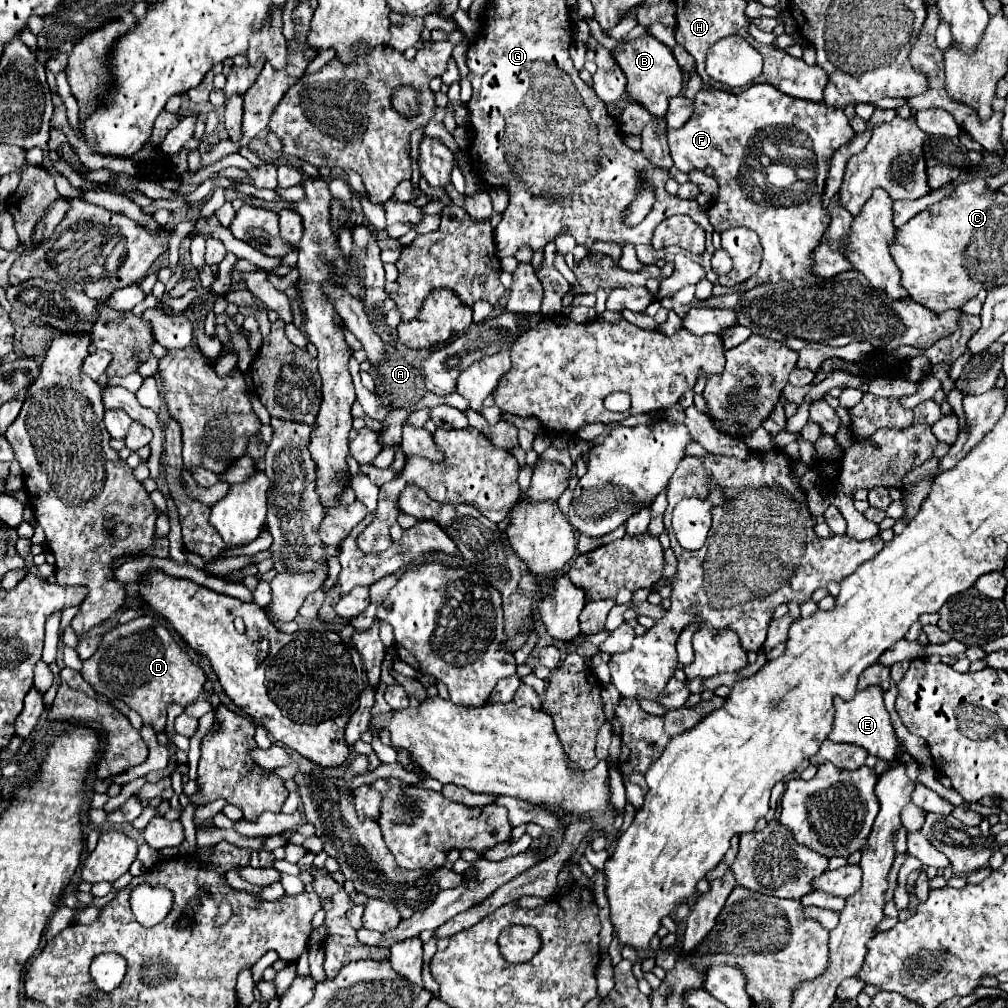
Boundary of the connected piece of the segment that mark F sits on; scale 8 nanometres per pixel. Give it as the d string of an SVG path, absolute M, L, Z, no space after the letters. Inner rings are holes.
M753 84L741 94L731 94L725 90L701 90L693 98L695 110L693 118L685 122L685 126L677 130L669 130L669 148L671 158L681 172L689 172L691 168L705 170L705 166L713 166L715 180L719 184L717 200L709 206L709 222L719 233L739 226L747 226L757 232L763 246L763 260L753 278L745 282L745 286L757 286L765 282L793 280L811 276L809 254L821 242L823 232L829 226L829 212L823 208L823 190L827 180L829 162L833 150L849 142L855 132L849 126L849 118L843 110L829 110L823 102L809 102L799 98L789 98L781 94L777 88L769 84ZM797 168L807 168L813 172L813 180L797 180Z

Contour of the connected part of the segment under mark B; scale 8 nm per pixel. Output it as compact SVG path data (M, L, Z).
M641 36L641 38L627 42L621 52L613 50L611 54L627 78L627 90L625 90L627 94L623 94L621 100L615 102L615 106L623 110L625 98L629 98L629 102L641 102L645 110L649 110L653 116L665 116L669 98L681 94L681 82L683 82L683 72L671 48L667 48L665 44L661 44L659 40L651 36Z

